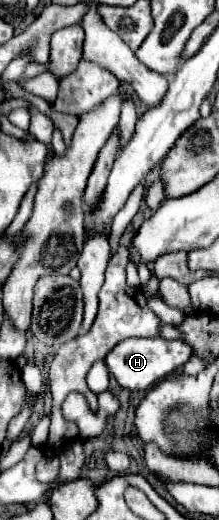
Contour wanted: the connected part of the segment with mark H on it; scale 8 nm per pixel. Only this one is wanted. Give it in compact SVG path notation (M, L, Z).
M133 337L117 343L107 353L105 365L121 387L131 391L143 391L143 389L149 389L155 381L167 377L171 371L177 371L179 367L183 367L191 355L193 355L193 349L183 341L167 341L161 337L151 337L151 339Z

